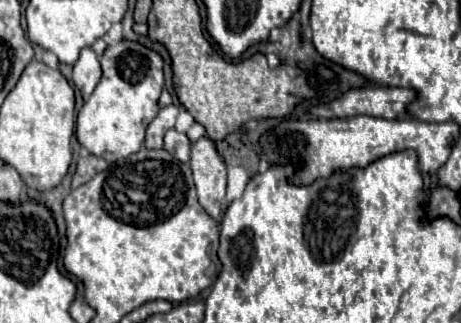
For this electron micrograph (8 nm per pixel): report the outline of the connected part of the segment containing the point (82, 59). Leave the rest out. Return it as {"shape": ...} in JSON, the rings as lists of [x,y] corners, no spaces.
{"shape":[[[87,47],[81,51],[81,55],[73,67],[73,83],[81,91],[83,99],[89,99],[89,95],[93,93],[99,79],[101,79],[99,57]]]}

